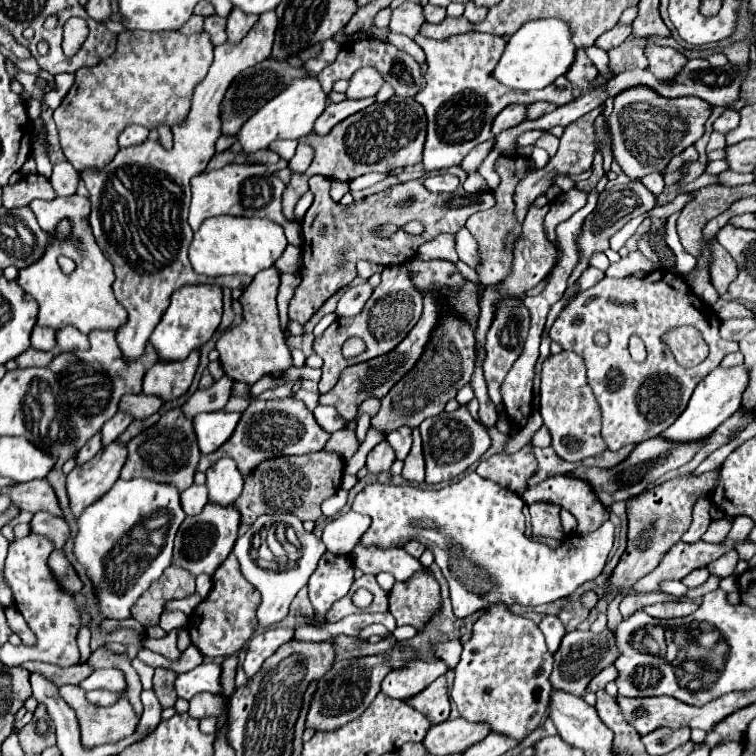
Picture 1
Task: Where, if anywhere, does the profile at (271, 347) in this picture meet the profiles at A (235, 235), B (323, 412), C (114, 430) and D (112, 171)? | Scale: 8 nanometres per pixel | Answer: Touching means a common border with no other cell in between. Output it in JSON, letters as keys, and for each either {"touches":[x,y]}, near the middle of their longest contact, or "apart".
{"A":{"touches":[261,271]},"B":"apart","C":"apart","D":{"touches":[249,283]}}

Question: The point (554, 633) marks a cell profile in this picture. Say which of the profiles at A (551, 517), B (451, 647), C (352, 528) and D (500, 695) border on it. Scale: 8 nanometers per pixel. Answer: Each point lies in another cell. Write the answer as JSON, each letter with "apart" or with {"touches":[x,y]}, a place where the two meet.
{"A":"apart","B":"apart","C":"apart","D":{"touches":[544,640]}}

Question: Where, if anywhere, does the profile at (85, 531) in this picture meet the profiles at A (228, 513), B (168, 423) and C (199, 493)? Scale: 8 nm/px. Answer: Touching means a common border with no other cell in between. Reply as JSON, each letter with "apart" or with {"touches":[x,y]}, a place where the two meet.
{"A":{"touches":[174,539]},"B":{"touches":[153,480]},"C":{"touches":[181,505]}}

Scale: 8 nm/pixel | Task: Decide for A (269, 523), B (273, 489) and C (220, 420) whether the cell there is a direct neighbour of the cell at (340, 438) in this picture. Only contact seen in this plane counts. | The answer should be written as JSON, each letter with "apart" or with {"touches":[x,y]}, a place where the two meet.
{"A":"apart","B":{"touches":[336,453]},"C":"apart"}

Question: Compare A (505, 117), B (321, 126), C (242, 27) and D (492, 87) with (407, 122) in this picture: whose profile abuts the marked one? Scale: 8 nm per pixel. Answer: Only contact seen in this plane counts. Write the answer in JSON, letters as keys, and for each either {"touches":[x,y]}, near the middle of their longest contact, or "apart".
{"A":"apart","B":{"touches":[342,120]},"C":"apart","D":{"touches":[425,125]}}

